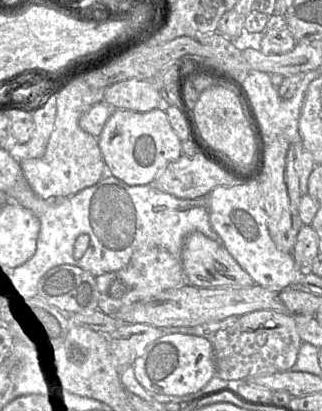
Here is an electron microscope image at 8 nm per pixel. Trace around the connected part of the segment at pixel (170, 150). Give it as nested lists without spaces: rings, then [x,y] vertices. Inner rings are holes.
[[[156,108],[149,112],[114,110],[97,140],[106,164],[106,172],[129,186],[149,185],[169,163],[178,160],[182,155],[182,141],[171,127],[164,108]]]

